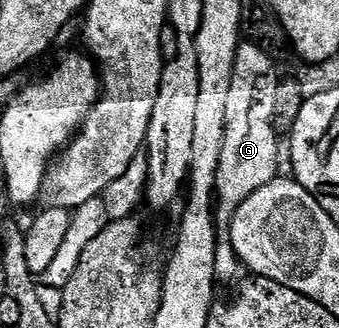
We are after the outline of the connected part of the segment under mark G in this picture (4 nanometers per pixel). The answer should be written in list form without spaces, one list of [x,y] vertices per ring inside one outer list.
[[[241,44],[237,47],[235,56],[235,68],[233,69],[233,79],[231,80],[231,93],[227,99],[227,130],[223,136],[223,152],[219,156],[219,172],[217,173],[217,192],[215,195],[215,221],[217,223],[217,251],[215,252],[215,276],[217,282],[229,282],[237,273],[242,273],[241,261],[237,258],[235,248],[231,244],[231,232],[229,225],[235,216],[237,209],[249,196],[259,192],[267,184],[271,184],[273,179],[278,177],[277,170],[277,141],[279,135],[277,129],[273,127],[273,117],[275,116],[275,92],[279,75],[273,67],[273,62],[268,53],[260,46],[252,44]]]

